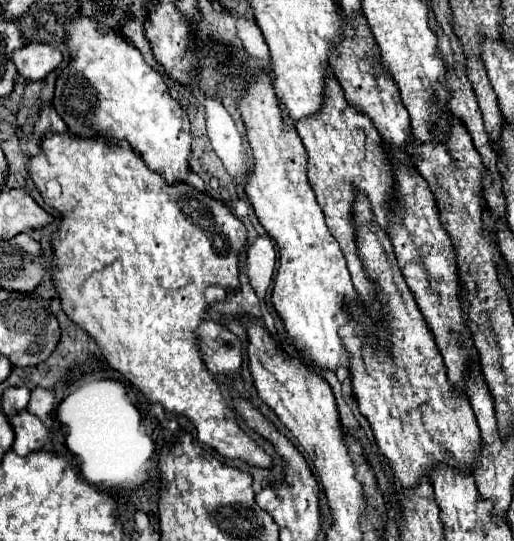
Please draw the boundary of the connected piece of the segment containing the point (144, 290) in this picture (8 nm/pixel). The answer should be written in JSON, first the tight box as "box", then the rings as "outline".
{"box":[29,132,273,468],"outline":[[[69,132],[67,134],[47,134],[41,142],[41,152],[37,156],[33,156],[29,162],[29,172],[31,172],[31,178],[37,186],[37,190],[43,196],[43,200],[63,214],[61,226],[53,234],[53,250],[55,250],[55,260],[57,260],[57,270],[53,272],[53,278],[55,278],[55,286],[57,286],[59,296],[61,296],[63,310],[69,316],[69,320],[73,320],[77,326],[81,326],[97,342],[97,346],[101,348],[109,366],[113,370],[117,370],[119,374],[123,374],[123,378],[129,380],[149,402],[161,404],[171,414],[187,416],[187,420],[191,424],[195,424],[195,428],[197,428],[199,442],[215,448],[223,458],[229,458],[229,460],[237,458],[237,460],[247,462],[249,466],[271,468],[273,458],[237,426],[235,414],[227,406],[217,382],[209,374],[209,370],[201,358],[199,346],[197,346],[197,330],[199,330],[199,324],[205,320],[203,314],[209,310],[209,302],[205,298],[207,286],[221,286],[227,292],[239,290],[239,254],[247,244],[247,230],[245,230],[243,222],[239,218],[235,218],[225,204],[217,202],[215,198],[199,192],[199,190],[195,190],[193,186],[187,186],[183,182],[169,186],[167,182],[163,182],[163,176],[149,170],[143,164],[143,160],[139,158],[139,154],[133,152],[131,146],[127,146],[127,142],[123,142],[121,146],[107,146],[107,142],[101,138],[83,140],[83,138],[73,136]]]}

